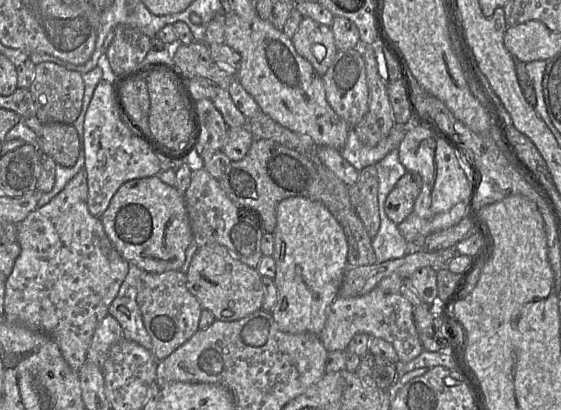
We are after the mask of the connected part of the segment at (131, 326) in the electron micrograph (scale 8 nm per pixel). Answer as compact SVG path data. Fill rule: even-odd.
M129 264L128 274L109 307L108 315L119 322L126 340L136 342L152 351L152 341L144 326L142 313L136 300L138 282L143 273L148 272L134 264Z

